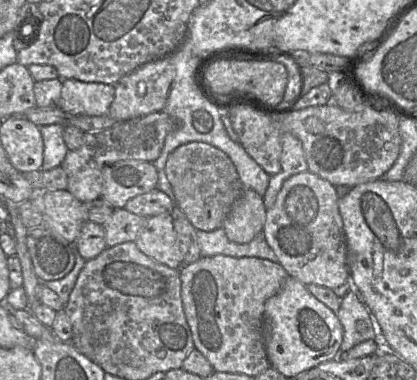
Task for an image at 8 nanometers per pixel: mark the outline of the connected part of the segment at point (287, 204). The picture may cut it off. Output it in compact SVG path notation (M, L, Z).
M307 170L288 178L283 183L274 205L266 210L266 219L262 230L266 242L288 276L304 285L315 284L336 289L344 284L349 277L346 239L338 200L335 186Z

